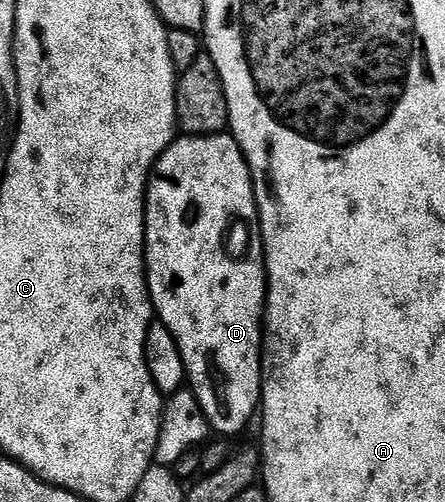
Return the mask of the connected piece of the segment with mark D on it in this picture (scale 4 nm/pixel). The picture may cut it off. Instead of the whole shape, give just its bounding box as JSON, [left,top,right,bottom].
[143,134,267,435]

